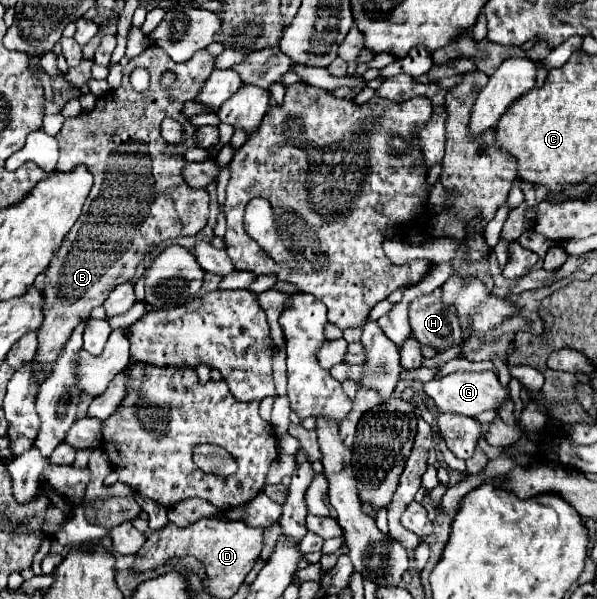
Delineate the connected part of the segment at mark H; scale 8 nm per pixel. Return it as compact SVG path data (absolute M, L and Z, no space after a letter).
M442 290L422 294L410 302L412 336L420 344L432 344L440 352L460 342L458 314L442 302Z

